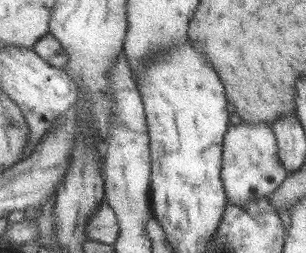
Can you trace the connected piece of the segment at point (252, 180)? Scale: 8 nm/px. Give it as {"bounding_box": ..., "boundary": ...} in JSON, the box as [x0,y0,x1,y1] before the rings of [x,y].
{"bounding_box":[221,121,287,205],"boundary":[[[243,121],[228,126],[222,142],[221,178],[231,205],[247,205],[263,196],[270,197],[287,175],[278,155],[277,139],[271,123],[249,124]]]}

